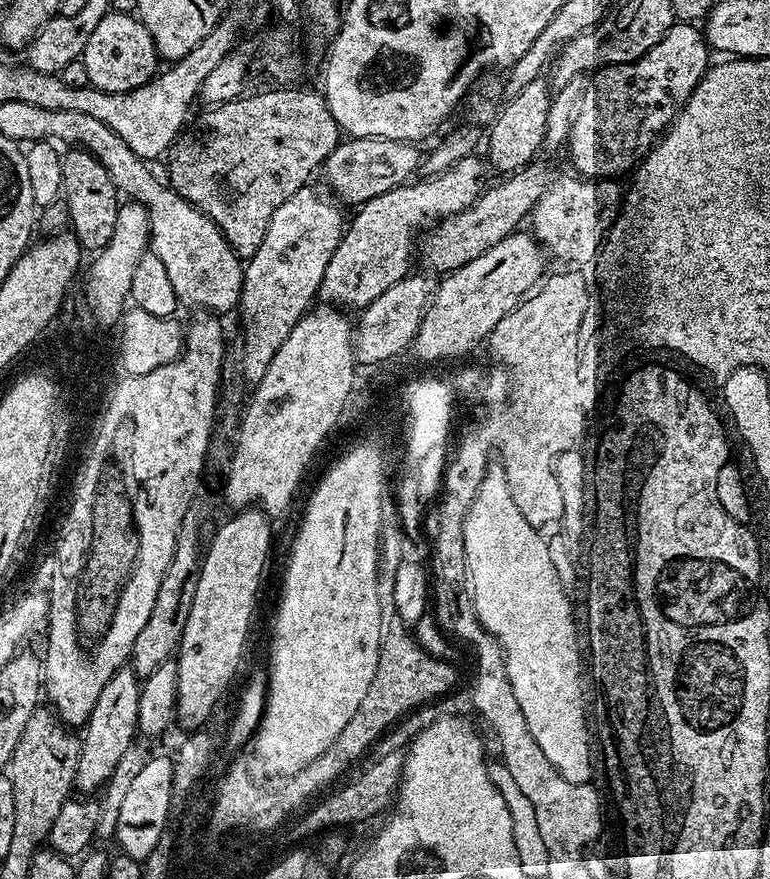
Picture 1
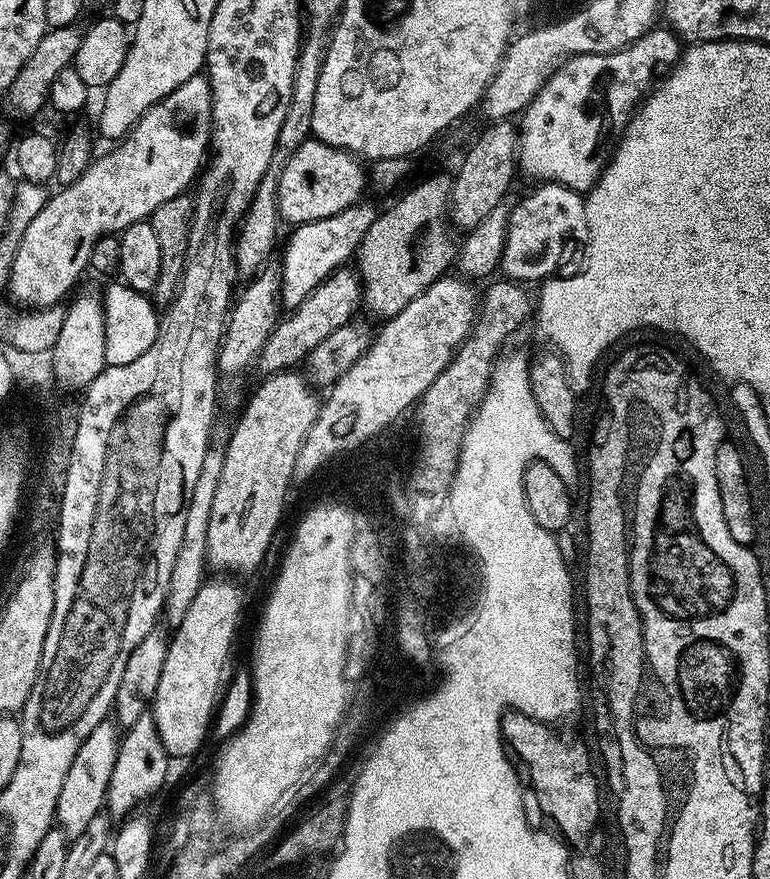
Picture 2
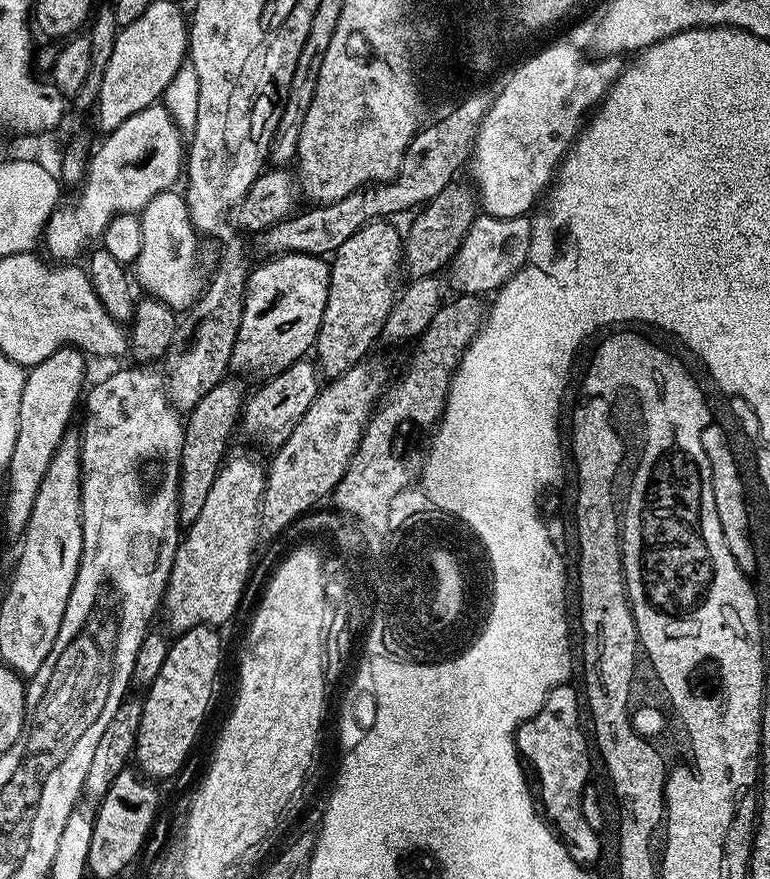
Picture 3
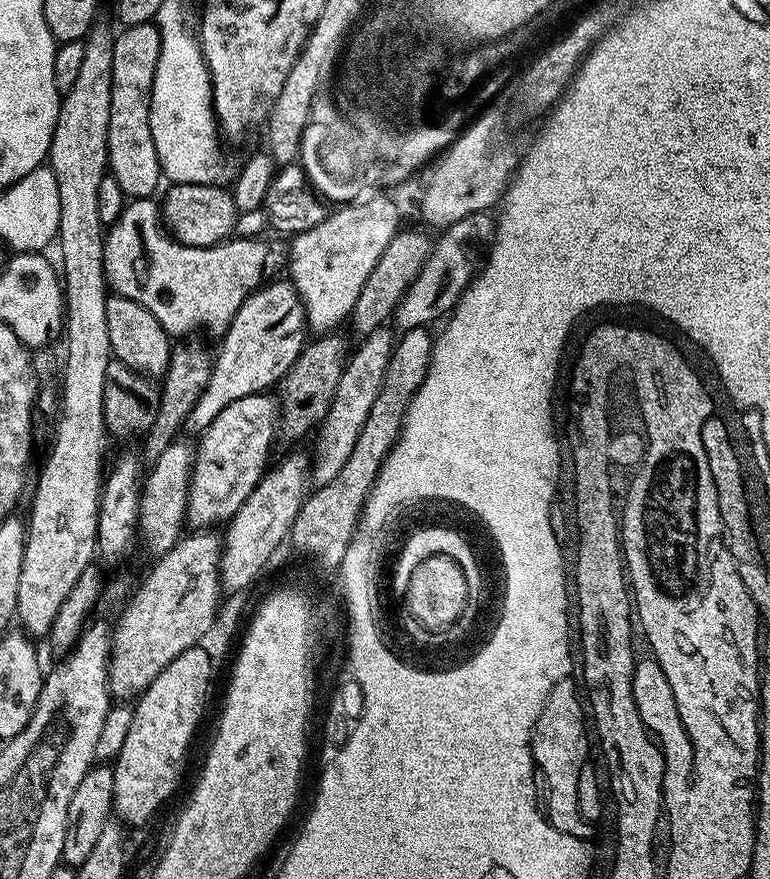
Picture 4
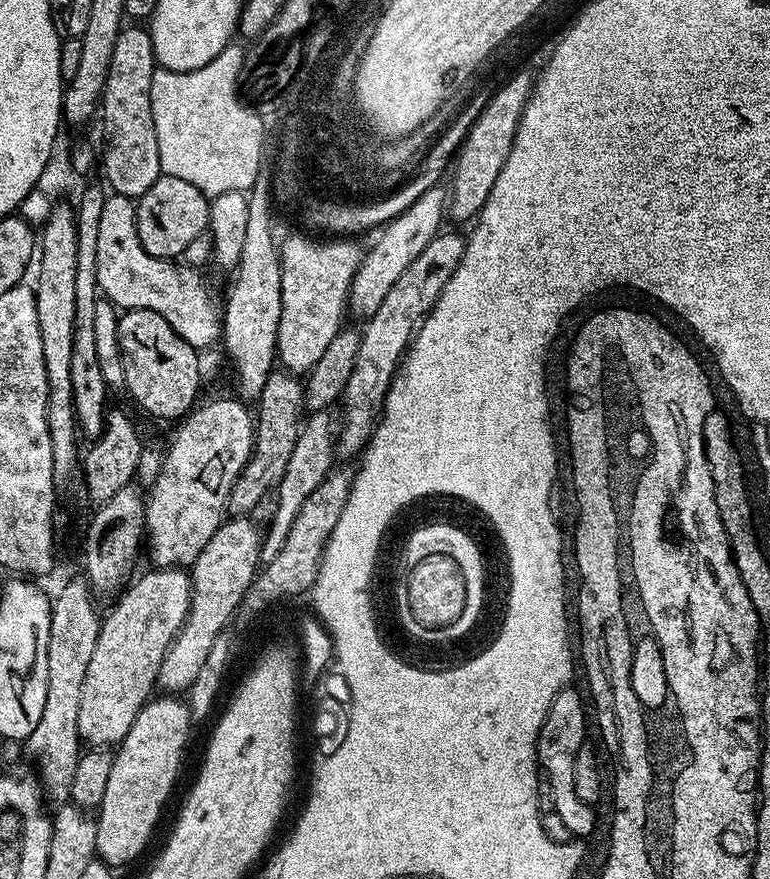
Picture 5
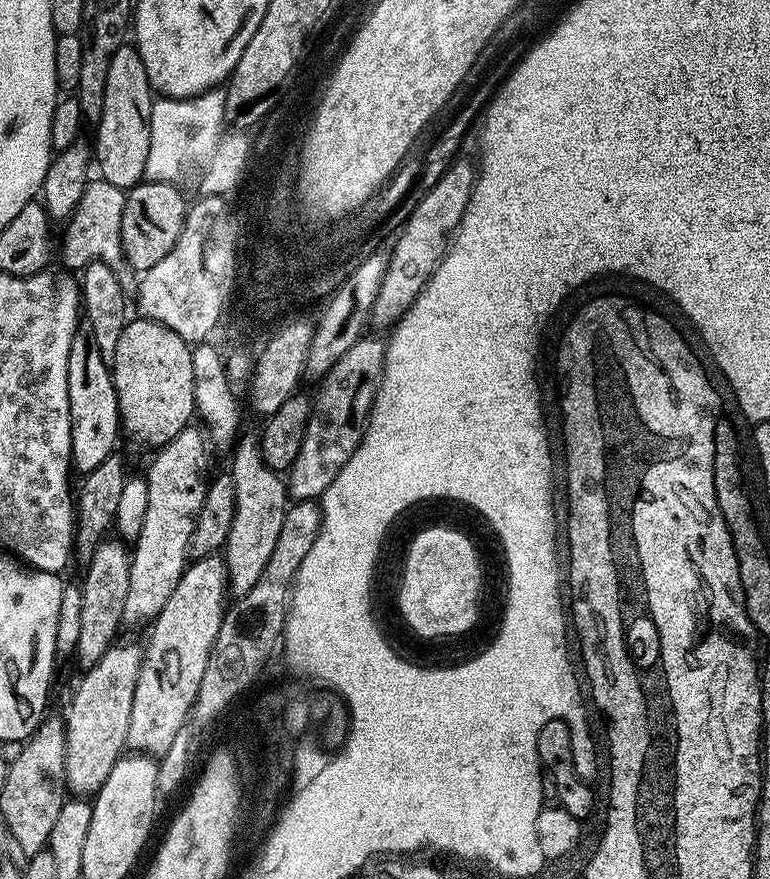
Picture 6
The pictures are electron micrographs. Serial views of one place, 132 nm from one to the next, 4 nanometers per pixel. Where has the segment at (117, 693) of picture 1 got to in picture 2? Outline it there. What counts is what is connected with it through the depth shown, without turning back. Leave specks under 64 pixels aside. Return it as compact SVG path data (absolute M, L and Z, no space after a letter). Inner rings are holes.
M106 719L98 726L94 726L90 738L86 738L78 754L74 754L74 762L70 762L66 778L62 778L62 791L58 793L55 823L69 838L82 834L94 816L105 811L110 778L114 774L114 764L122 739L121 729L116 729L112 723L111 719Z

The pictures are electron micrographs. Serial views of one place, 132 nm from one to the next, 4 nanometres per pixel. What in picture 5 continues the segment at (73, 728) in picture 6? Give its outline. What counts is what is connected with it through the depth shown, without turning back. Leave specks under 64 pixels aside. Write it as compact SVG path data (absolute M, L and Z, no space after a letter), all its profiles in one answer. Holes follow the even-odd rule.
M180 566L153 567L151 571L145 576L136 576L119 593L120 601L106 612L100 625L90 666L86 666L86 682L82 682L82 706L78 706L78 734L81 741L89 745L116 746L126 738L130 726L134 726L134 718L138 718L153 695L152 688L157 687L158 670L162 666L162 658L166 658L166 650L184 625L192 597L191 575Z

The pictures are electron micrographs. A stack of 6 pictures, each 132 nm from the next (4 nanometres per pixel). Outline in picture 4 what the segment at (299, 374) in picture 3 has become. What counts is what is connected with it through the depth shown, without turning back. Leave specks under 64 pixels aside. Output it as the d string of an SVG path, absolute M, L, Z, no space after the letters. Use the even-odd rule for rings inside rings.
M255 392L252 396L238 398L238 402L230 402L208 429L199 433L200 444L195 445L192 476L189 479L187 523L196 530L208 530L212 524L223 525L232 519L232 515L250 498L254 486L264 477L269 467L268 455L272 452L272 439L278 436L278 400L275 395Z

